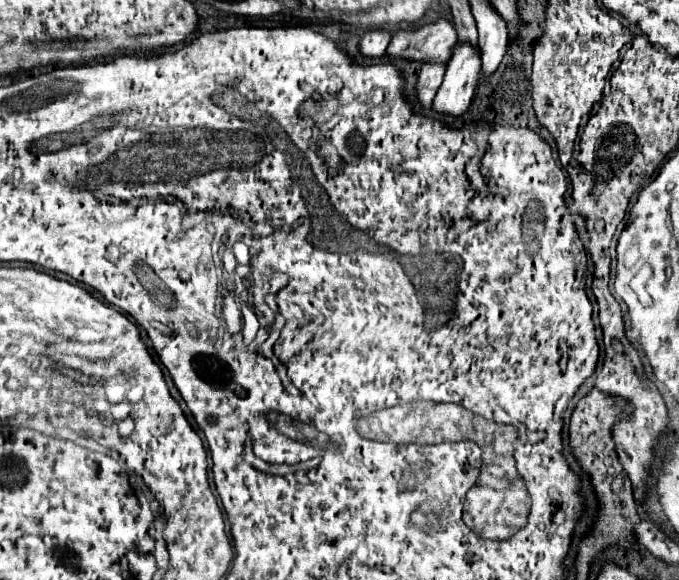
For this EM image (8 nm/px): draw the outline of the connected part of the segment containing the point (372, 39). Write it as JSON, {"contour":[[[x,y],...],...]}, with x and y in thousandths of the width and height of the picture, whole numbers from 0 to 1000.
{"contour":[[[541,52],[529,72],[529,83],[538,97],[546,97],[546,100],[555,100],[555,97],[564,97],[570,79],[573,79],[573,69],[576,69],[576,55],[573,52]]]}

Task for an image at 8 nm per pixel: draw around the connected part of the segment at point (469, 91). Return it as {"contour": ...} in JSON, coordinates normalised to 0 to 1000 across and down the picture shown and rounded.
{"contour":[[[670,72],[652,145],[638,172],[644,193],[679,200],[700,162],[708,131],[708,86],[694,72]]]}

